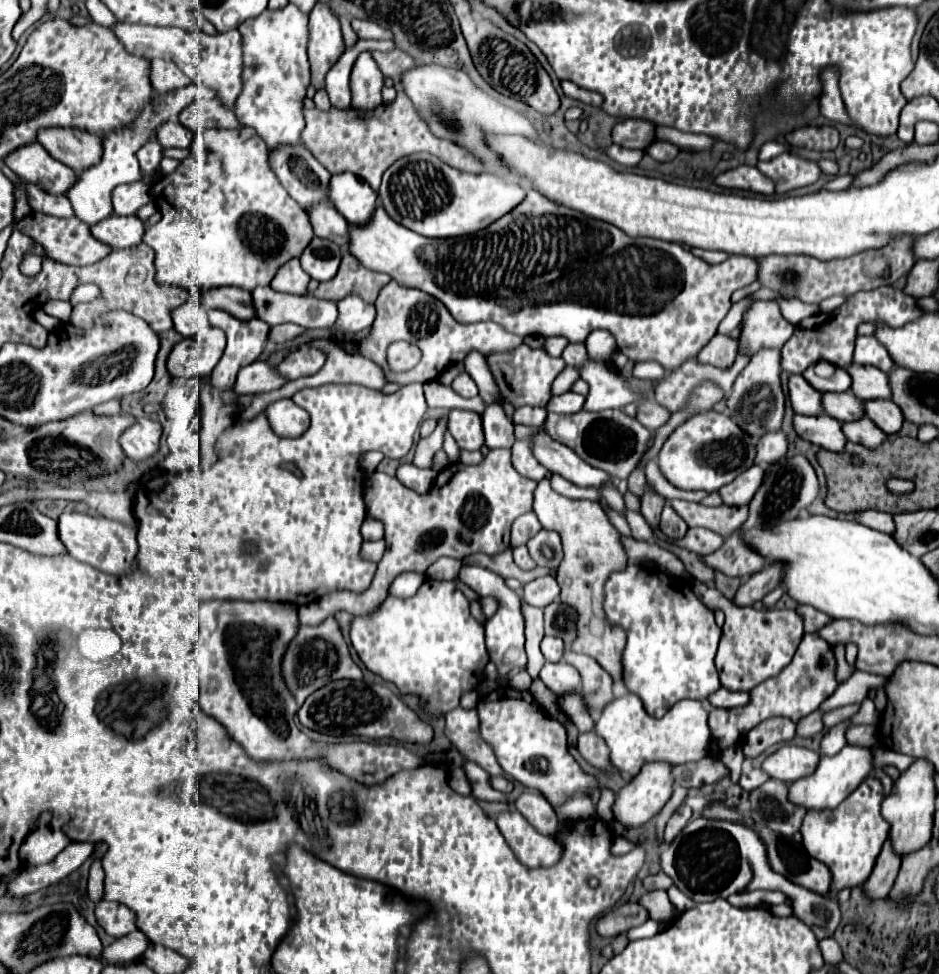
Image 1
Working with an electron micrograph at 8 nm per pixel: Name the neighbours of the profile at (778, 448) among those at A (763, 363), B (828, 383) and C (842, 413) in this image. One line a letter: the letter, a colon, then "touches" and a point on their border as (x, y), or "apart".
A: touches (768, 431)
B: apart
C: apart

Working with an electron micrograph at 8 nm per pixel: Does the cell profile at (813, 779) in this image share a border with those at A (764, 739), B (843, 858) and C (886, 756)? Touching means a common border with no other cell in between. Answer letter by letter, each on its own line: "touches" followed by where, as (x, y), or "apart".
A: apart
B: touches (842, 800)
C: touches (872, 757)

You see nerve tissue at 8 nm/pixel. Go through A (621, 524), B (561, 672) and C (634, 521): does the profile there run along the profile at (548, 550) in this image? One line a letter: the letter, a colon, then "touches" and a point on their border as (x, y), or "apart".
A: apart
B: apart
C: apart

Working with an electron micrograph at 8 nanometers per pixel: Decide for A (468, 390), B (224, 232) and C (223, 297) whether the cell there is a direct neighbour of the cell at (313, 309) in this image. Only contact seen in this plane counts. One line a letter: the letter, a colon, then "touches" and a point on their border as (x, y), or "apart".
A: apart
B: touches (259, 286)
C: touches (254, 304)

